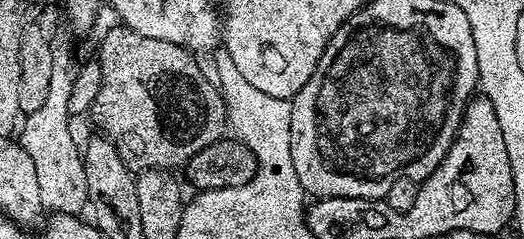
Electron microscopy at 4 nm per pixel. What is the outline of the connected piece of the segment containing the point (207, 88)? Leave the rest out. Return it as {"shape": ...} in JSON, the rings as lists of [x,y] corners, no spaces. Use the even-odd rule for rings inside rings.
{"shape":[[[123,25],[115,26],[105,33],[100,43],[101,88],[90,112],[91,118],[96,118],[97,125],[104,130],[101,132],[114,144],[133,173],[183,168],[194,153],[202,153],[206,145],[225,134],[228,114],[220,88],[202,77],[189,48],[174,45],[174,41],[158,41],[158,37],[142,37],[142,33],[134,33]]]}

